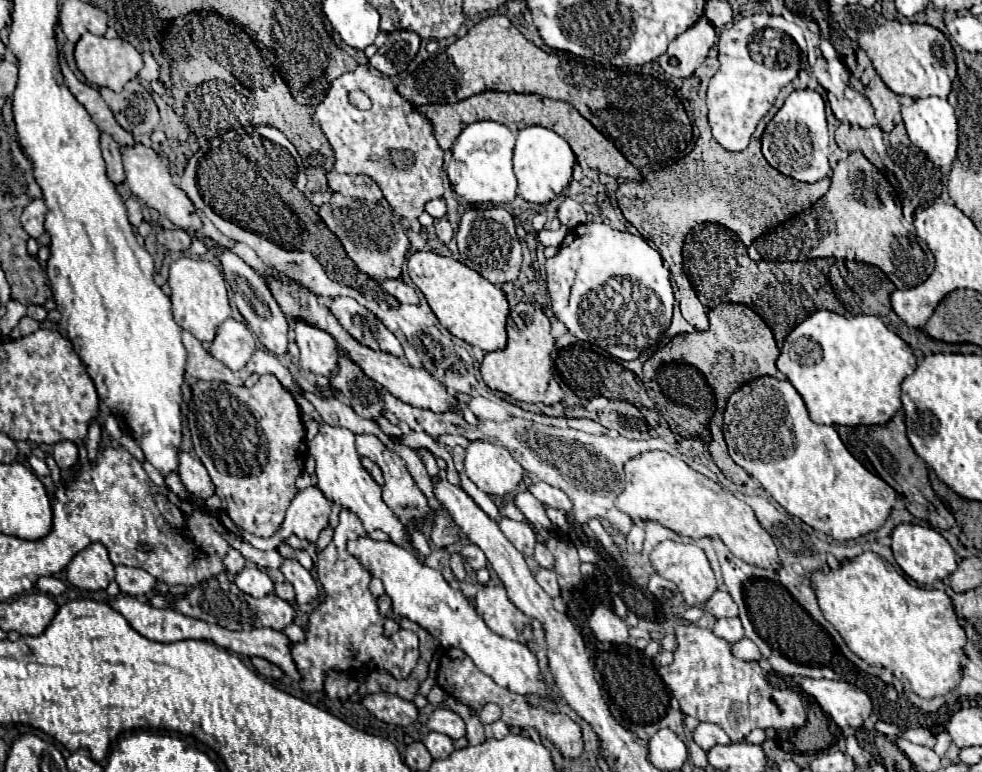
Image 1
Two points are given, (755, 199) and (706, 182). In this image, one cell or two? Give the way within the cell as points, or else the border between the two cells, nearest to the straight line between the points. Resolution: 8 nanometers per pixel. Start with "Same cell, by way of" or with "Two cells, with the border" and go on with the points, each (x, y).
Same cell, by way of (715, 193)

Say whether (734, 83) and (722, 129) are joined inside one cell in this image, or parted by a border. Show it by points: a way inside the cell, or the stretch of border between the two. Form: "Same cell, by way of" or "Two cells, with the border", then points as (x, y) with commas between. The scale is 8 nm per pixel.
Same cell, by way of (722, 105)

